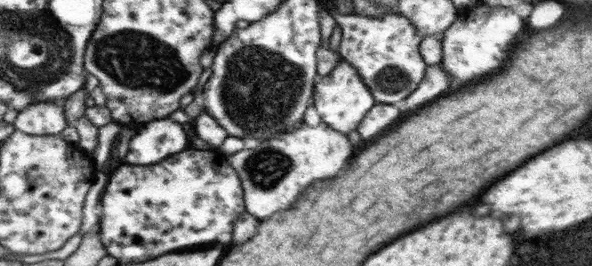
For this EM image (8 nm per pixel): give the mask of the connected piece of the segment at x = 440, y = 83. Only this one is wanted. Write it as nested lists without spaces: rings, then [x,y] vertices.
[[[435,64],[435,66],[427,67],[427,76],[420,82],[417,87],[417,94],[413,94],[413,98],[409,98],[409,102],[405,102],[403,110],[407,114],[413,114],[417,110],[423,108],[423,104],[431,104],[433,100],[441,98],[443,92],[447,92],[449,88],[449,78],[447,78],[446,70],[443,70],[443,64]]]

